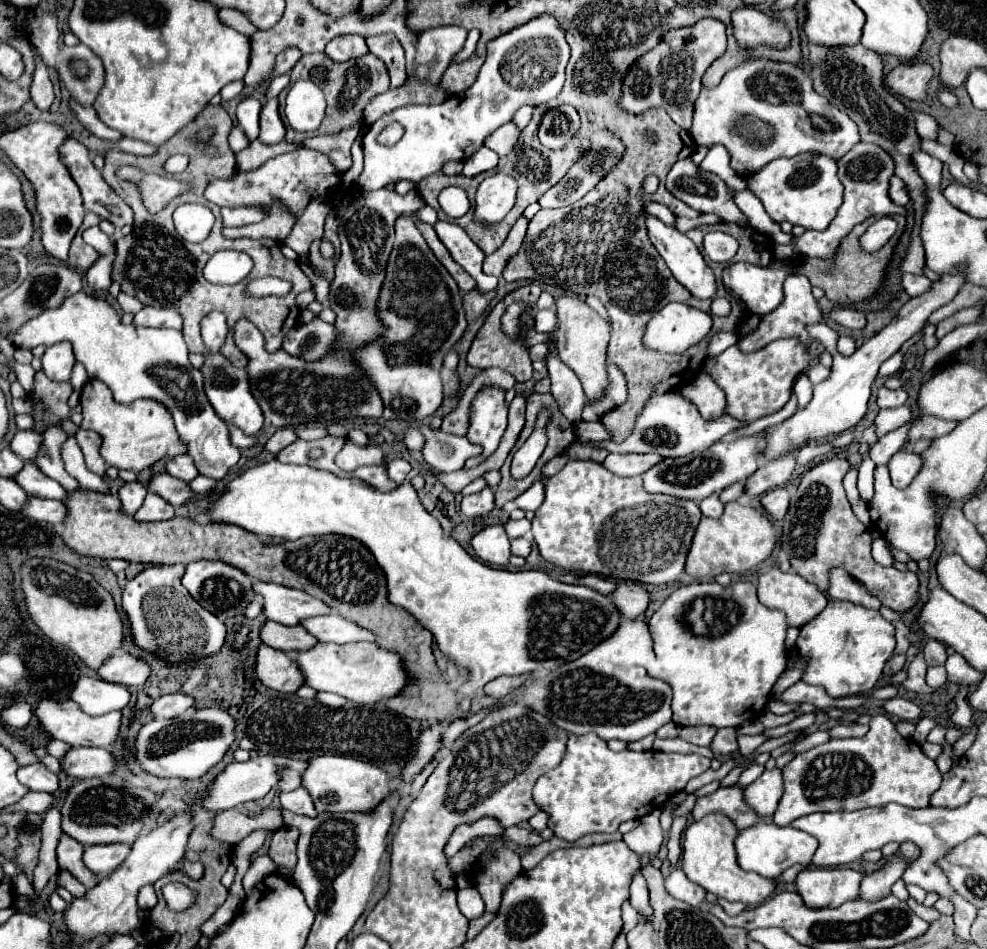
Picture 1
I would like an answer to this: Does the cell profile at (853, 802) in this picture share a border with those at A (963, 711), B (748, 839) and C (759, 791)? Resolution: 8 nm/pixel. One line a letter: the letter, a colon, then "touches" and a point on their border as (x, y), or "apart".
A: apart
B: touches (781, 825)
C: touches (783, 791)

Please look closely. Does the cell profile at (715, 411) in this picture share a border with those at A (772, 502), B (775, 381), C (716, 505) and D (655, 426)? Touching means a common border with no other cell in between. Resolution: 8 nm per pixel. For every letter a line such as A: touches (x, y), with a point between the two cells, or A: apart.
A: apart
B: touches (719, 386)
C: apart
D: touches (697, 407)

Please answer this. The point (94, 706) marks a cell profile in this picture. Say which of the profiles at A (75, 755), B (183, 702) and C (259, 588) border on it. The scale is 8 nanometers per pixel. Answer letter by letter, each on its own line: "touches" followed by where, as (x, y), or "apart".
A: apart
B: apart
C: apart

